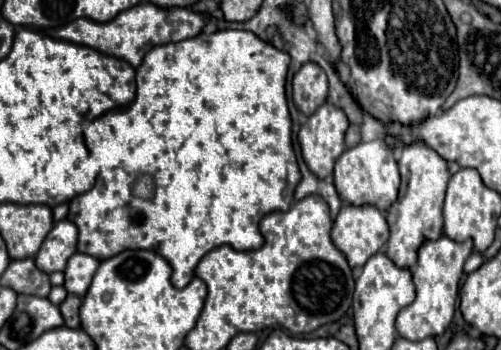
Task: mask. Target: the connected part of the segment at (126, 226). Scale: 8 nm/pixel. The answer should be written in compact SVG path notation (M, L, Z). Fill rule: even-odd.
M224 29L224 31L216 31L212 35L202 33L202 35L192 37L192 39L184 39L184 41L178 41L178 43L166 43L166 45L158 45L158 47L150 49L146 53L142 65L136 69L136 85L138 85L136 101L128 107L108 111L108 113L100 115L98 119L86 123L86 129L84 129L86 147L88 147L90 155L98 161L100 173L98 173L96 183L90 191L86 191L86 193L82 193L82 195L78 195L70 201L68 219L72 223L76 223L76 227L80 231L78 251L86 253L86 255L92 255L100 261L110 259L110 257L114 257L114 255L118 255L126 249L156 251L158 255L166 257L168 263L172 265L174 287L182 289L194 279L194 269L208 251L212 251L220 245L230 245L238 251L250 251L250 249L262 247L264 237L258 229L260 219L264 215L272 213L272 211L290 209L290 205L294 201L296 185L302 179L298 163L296 163L296 153L294 153L294 147L292 147L292 119L290 119L288 101L286 101L288 65L290 65L290 55L286 51L280 51L280 49L272 47L270 43L262 41L260 37L256 37L254 33L240 31L240 29ZM142 173L152 175L154 181L156 181L156 193L154 193L152 199L140 199L140 197L134 197L134 193L132 193L132 183Z

